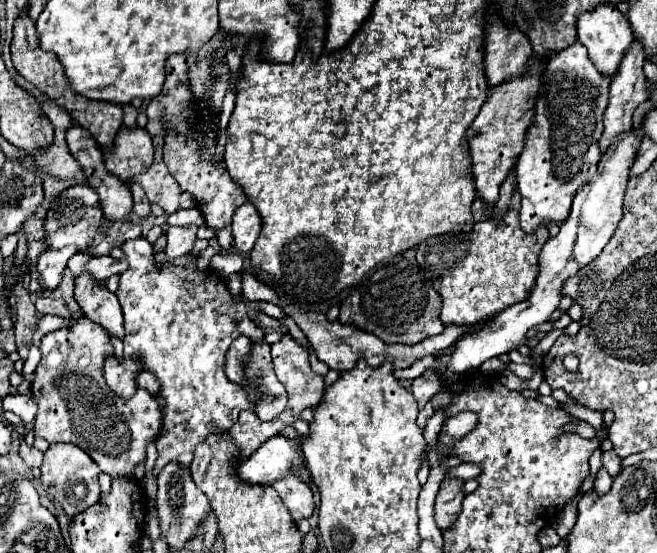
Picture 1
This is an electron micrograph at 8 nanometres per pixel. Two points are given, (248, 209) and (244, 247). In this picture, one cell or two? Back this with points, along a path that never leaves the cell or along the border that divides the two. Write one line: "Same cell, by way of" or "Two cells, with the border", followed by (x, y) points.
Same cell, by way of (240, 219), (240, 246)

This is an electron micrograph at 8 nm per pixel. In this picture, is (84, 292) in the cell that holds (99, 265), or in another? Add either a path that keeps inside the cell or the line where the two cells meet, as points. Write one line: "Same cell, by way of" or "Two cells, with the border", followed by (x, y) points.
Two cells, with the border (85, 267), (92, 273), (92, 276), (94, 276), (94, 278), (97, 278), (101, 283), (105, 283)

